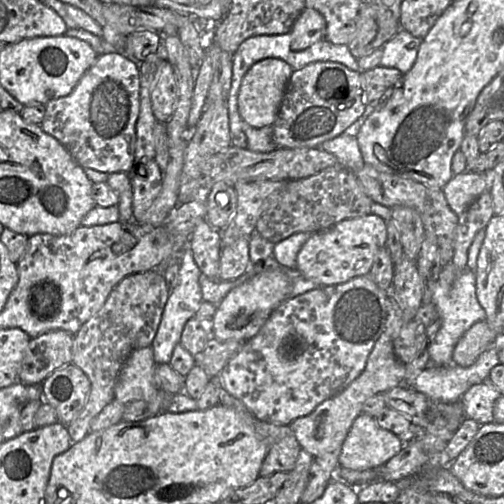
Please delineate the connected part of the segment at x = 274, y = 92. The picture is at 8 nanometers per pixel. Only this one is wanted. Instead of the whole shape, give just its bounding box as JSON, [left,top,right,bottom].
[238,58,292,128]

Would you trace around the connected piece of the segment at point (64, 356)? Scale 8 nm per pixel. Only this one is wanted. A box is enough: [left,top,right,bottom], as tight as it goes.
[19,330,73,386]

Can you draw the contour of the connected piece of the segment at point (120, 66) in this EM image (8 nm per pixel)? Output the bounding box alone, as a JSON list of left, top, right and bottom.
[39,53,139,174]

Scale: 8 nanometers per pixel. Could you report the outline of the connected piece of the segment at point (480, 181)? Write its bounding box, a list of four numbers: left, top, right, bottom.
[443,171,489,215]

